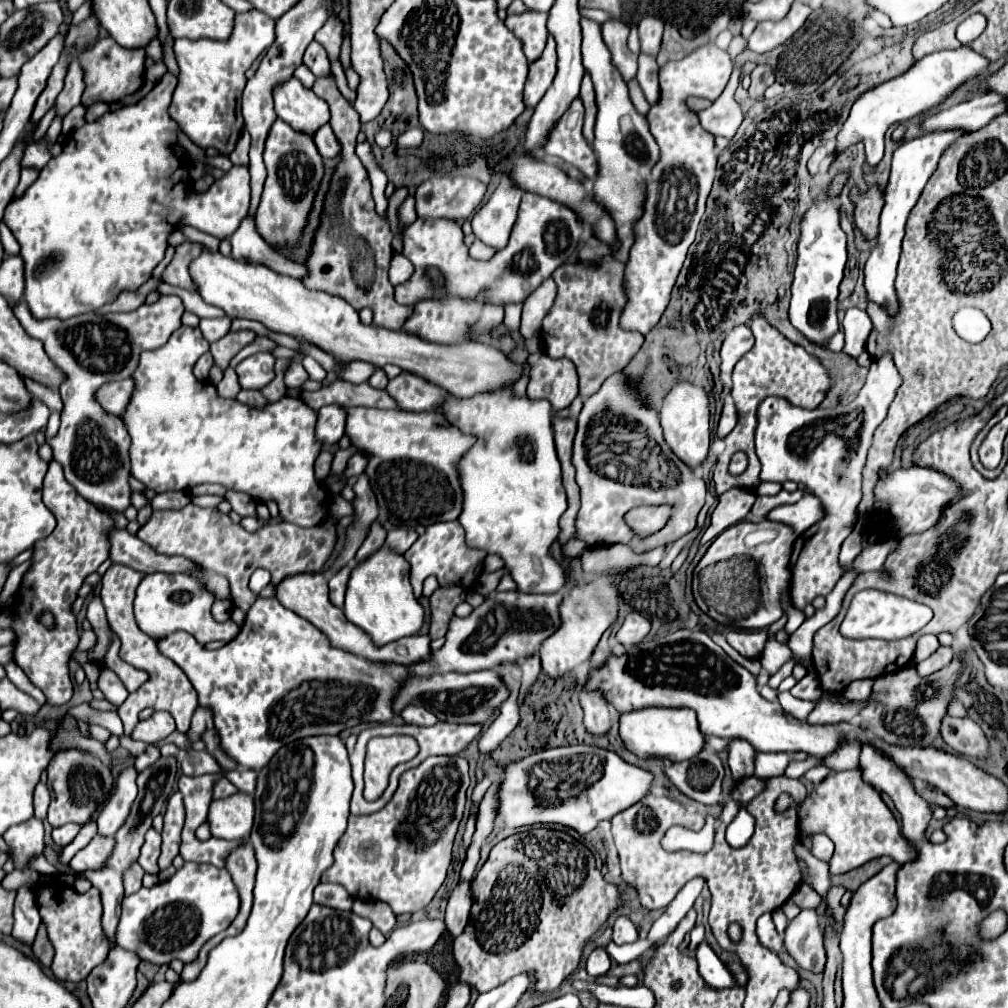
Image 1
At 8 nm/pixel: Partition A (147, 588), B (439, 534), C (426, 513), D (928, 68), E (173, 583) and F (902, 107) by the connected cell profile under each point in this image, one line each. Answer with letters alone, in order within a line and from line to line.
A E
B
C
D F

